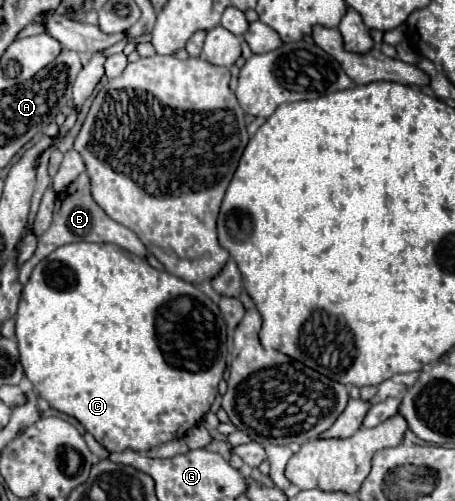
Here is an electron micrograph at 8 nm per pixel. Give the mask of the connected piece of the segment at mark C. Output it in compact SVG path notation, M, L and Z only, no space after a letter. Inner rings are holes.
M68 243L58 249L54 249L46 259L42 259L28 283L24 285L20 303L18 303L18 313L16 313L16 339L20 345L20 363L24 367L26 377L32 381L32 385L40 391L40 395L54 407L56 411L62 411L82 423L82 427L94 435L94 439L112 451L126 451L134 449L138 453L146 453L156 445L168 443L172 439L184 437L184 433L198 425L202 417L210 411L210 405L218 393L218 383L226 371L226 323L224 317L218 309L218 305L208 299L198 287L192 283L182 281L176 275L170 275L166 271L158 271L150 267L142 257L136 257L128 251L124 251L118 245L112 243Z

